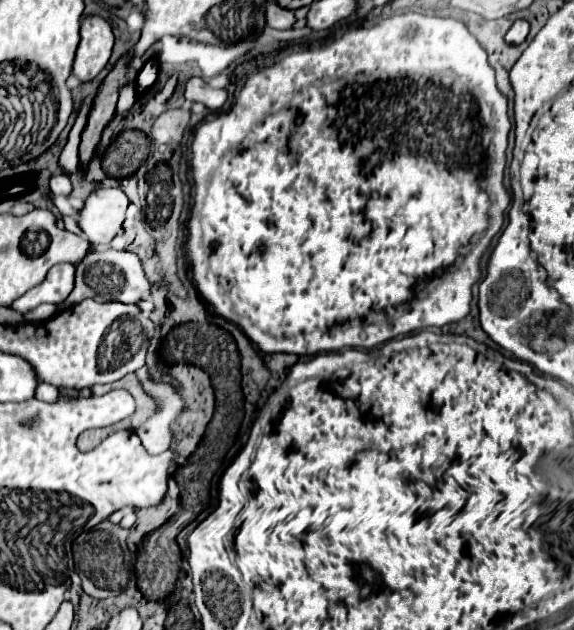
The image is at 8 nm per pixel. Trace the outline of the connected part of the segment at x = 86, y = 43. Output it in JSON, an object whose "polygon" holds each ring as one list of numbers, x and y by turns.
{"polygon":[[85,16,81,20,81,42,75,54,73,72,81,82,93,80,109,62,113,48,113,32,101,16]]}

